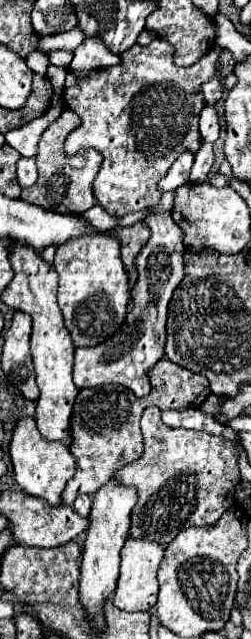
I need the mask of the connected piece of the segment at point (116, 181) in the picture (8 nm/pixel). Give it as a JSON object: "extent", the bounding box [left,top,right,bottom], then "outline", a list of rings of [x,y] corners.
{"extent":[63,37,221,217],"outline":[[[159,37],[147,47],[133,45],[119,57],[119,65],[105,69],[83,73],[67,69],[63,87],[67,107],[83,121],[67,137],[65,153],[75,155],[81,147],[93,147],[103,153],[93,193],[113,217],[157,205],[161,199],[157,183],[165,177],[169,165],[185,151],[197,153],[201,143],[199,113],[205,107],[201,85],[213,77],[221,47],[215,47],[193,67],[177,67],[173,63],[173,45]]]}

